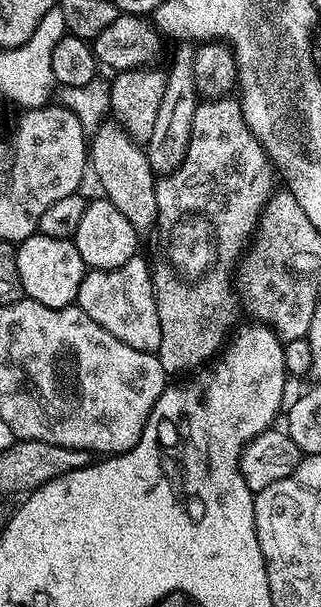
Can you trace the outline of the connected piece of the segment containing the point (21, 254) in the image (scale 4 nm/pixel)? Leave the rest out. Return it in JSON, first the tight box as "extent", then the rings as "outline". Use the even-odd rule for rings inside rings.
{"extent":[16,234,86,308],"outline":[[[39,234],[28,236],[26,239],[19,241],[16,257],[18,258],[18,278],[22,282],[24,296],[27,299],[42,302],[42,306],[50,306],[51,308],[67,308],[76,304],[76,295],[84,281],[86,266],[82,262],[82,254],[78,254],[72,240],[50,238]]]}

